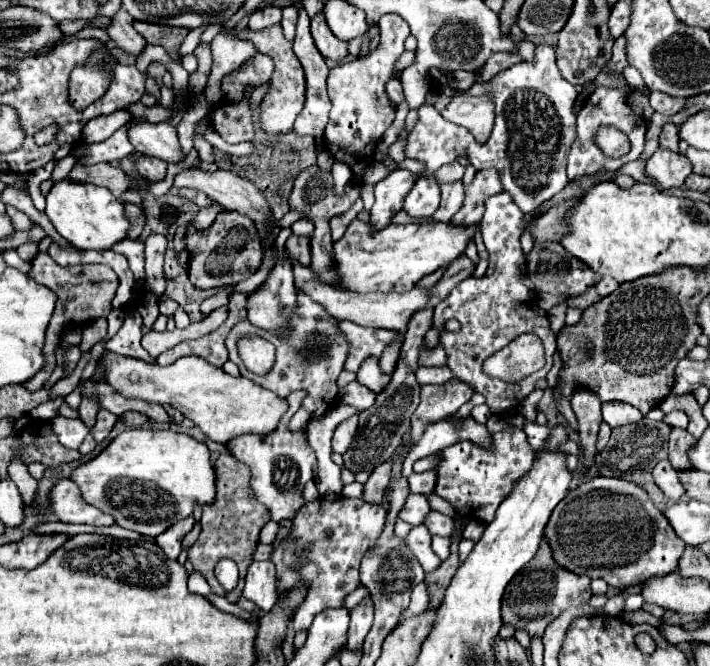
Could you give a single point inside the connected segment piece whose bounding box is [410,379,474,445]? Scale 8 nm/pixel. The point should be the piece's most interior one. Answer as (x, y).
(438, 401)

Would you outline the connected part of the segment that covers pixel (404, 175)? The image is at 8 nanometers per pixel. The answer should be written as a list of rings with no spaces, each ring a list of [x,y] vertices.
[[[396,169],[386,179],[376,183],[376,203],[370,209],[370,225],[374,229],[384,229],[390,225],[392,215],[402,209],[402,197],[410,193],[418,175],[410,173],[408,169]]]

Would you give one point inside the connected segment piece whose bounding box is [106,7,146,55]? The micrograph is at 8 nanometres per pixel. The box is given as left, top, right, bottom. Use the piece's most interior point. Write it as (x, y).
(121, 31)

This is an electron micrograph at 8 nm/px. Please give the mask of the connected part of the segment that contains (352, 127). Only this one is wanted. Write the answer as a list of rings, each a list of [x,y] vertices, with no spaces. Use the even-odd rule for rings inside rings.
[[[394,13],[381,17],[378,27],[380,27],[380,45],[366,59],[342,63],[330,69],[328,75],[328,95],[332,101],[332,109],[330,109],[330,121],[324,131],[326,149],[334,155],[336,161],[344,161],[346,165],[350,165],[350,171],[354,173],[352,183],[362,181],[366,167],[372,163],[370,157],[374,155],[376,143],[380,141],[388,125],[394,121],[396,107],[390,103],[384,85],[388,79],[392,79],[394,63],[402,55],[404,41],[410,35],[408,23]]]

